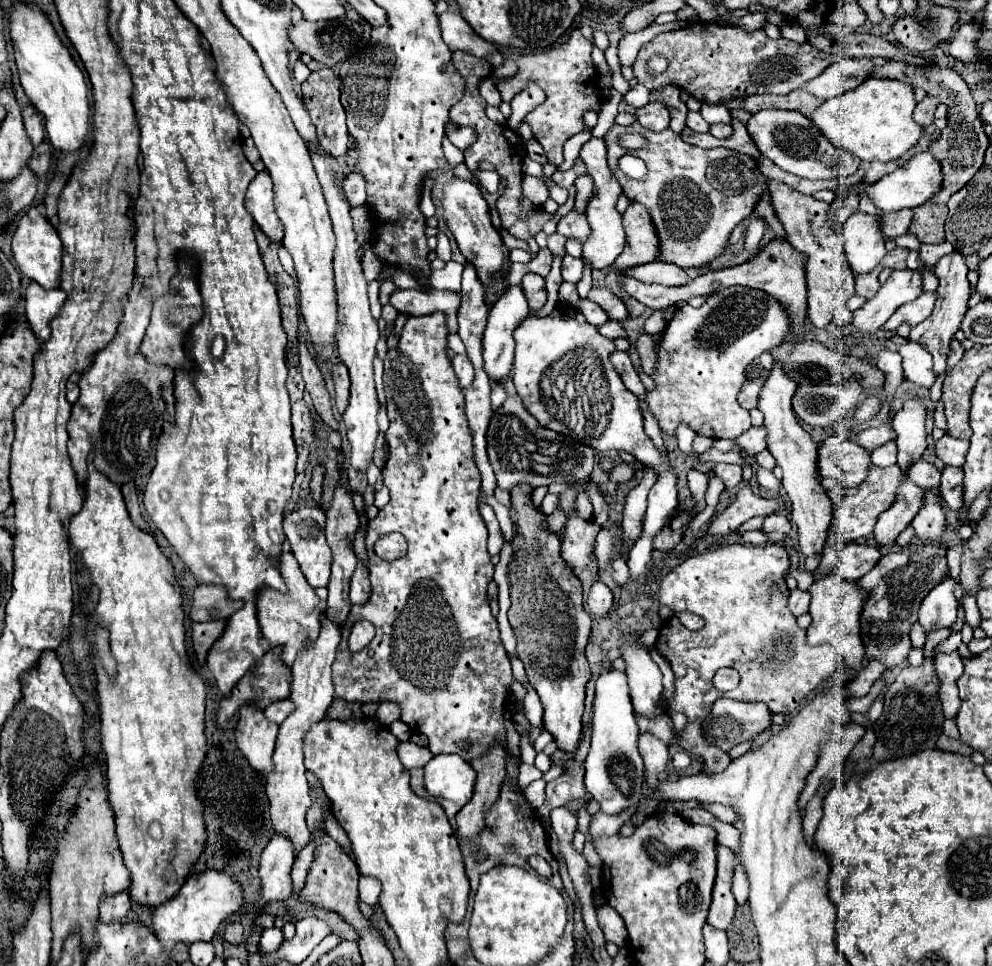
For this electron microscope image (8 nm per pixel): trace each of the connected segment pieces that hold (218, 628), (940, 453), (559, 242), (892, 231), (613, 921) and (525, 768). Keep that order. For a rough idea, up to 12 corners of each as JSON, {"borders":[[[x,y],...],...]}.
{"borders":[[[225,621],[193,623],[191,641],[199,667],[213,641],[223,633]],[[947,433],[935,441],[935,457],[945,465],[965,463],[969,441]],[[559,233],[547,237],[549,251],[565,257],[567,239]],[[913,211],[881,215],[881,231],[889,237],[907,233]],[[611,905],[597,907],[605,941],[627,943],[623,919]],[[519,765],[519,783],[529,785],[541,773],[535,765]]]}

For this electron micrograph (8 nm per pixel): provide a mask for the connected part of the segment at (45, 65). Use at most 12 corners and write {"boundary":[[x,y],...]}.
{"boundary":[[15,3],[21,85],[49,143],[79,153],[87,83],[39,7]]}

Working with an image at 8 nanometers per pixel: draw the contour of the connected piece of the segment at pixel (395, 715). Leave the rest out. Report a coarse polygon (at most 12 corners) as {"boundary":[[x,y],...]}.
{"boundary":[[383,701],[376,712],[376,719],[391,725],[400,719],[397,703]]}

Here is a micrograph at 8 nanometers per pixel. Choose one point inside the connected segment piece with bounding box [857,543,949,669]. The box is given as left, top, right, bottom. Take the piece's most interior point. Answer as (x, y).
(888, 613)

